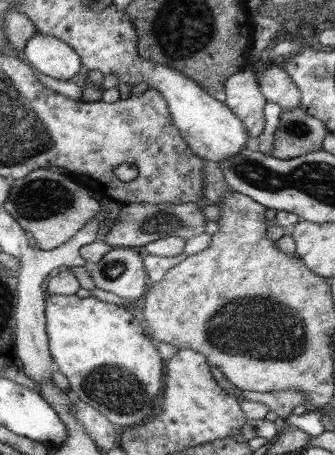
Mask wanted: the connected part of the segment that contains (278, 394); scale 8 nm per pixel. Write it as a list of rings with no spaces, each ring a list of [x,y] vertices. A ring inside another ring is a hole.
[[[210,366],[211,374],[217,381],[217,385],[221,389],[225,389],[227,393],[233,396],[249,401],[257,401],[265,404],[268,407],[268,411],[277,413],[279,417],[287,420],[287,417],[294,411],[294,407],[305,404],[305,397],[303,393],[295,391],[295,389],[285,389],[283,391],[270,391],[270,392],[259,392],[239,389],[233,385],[231,381],[227,380],[227,377],[215,366]]]

